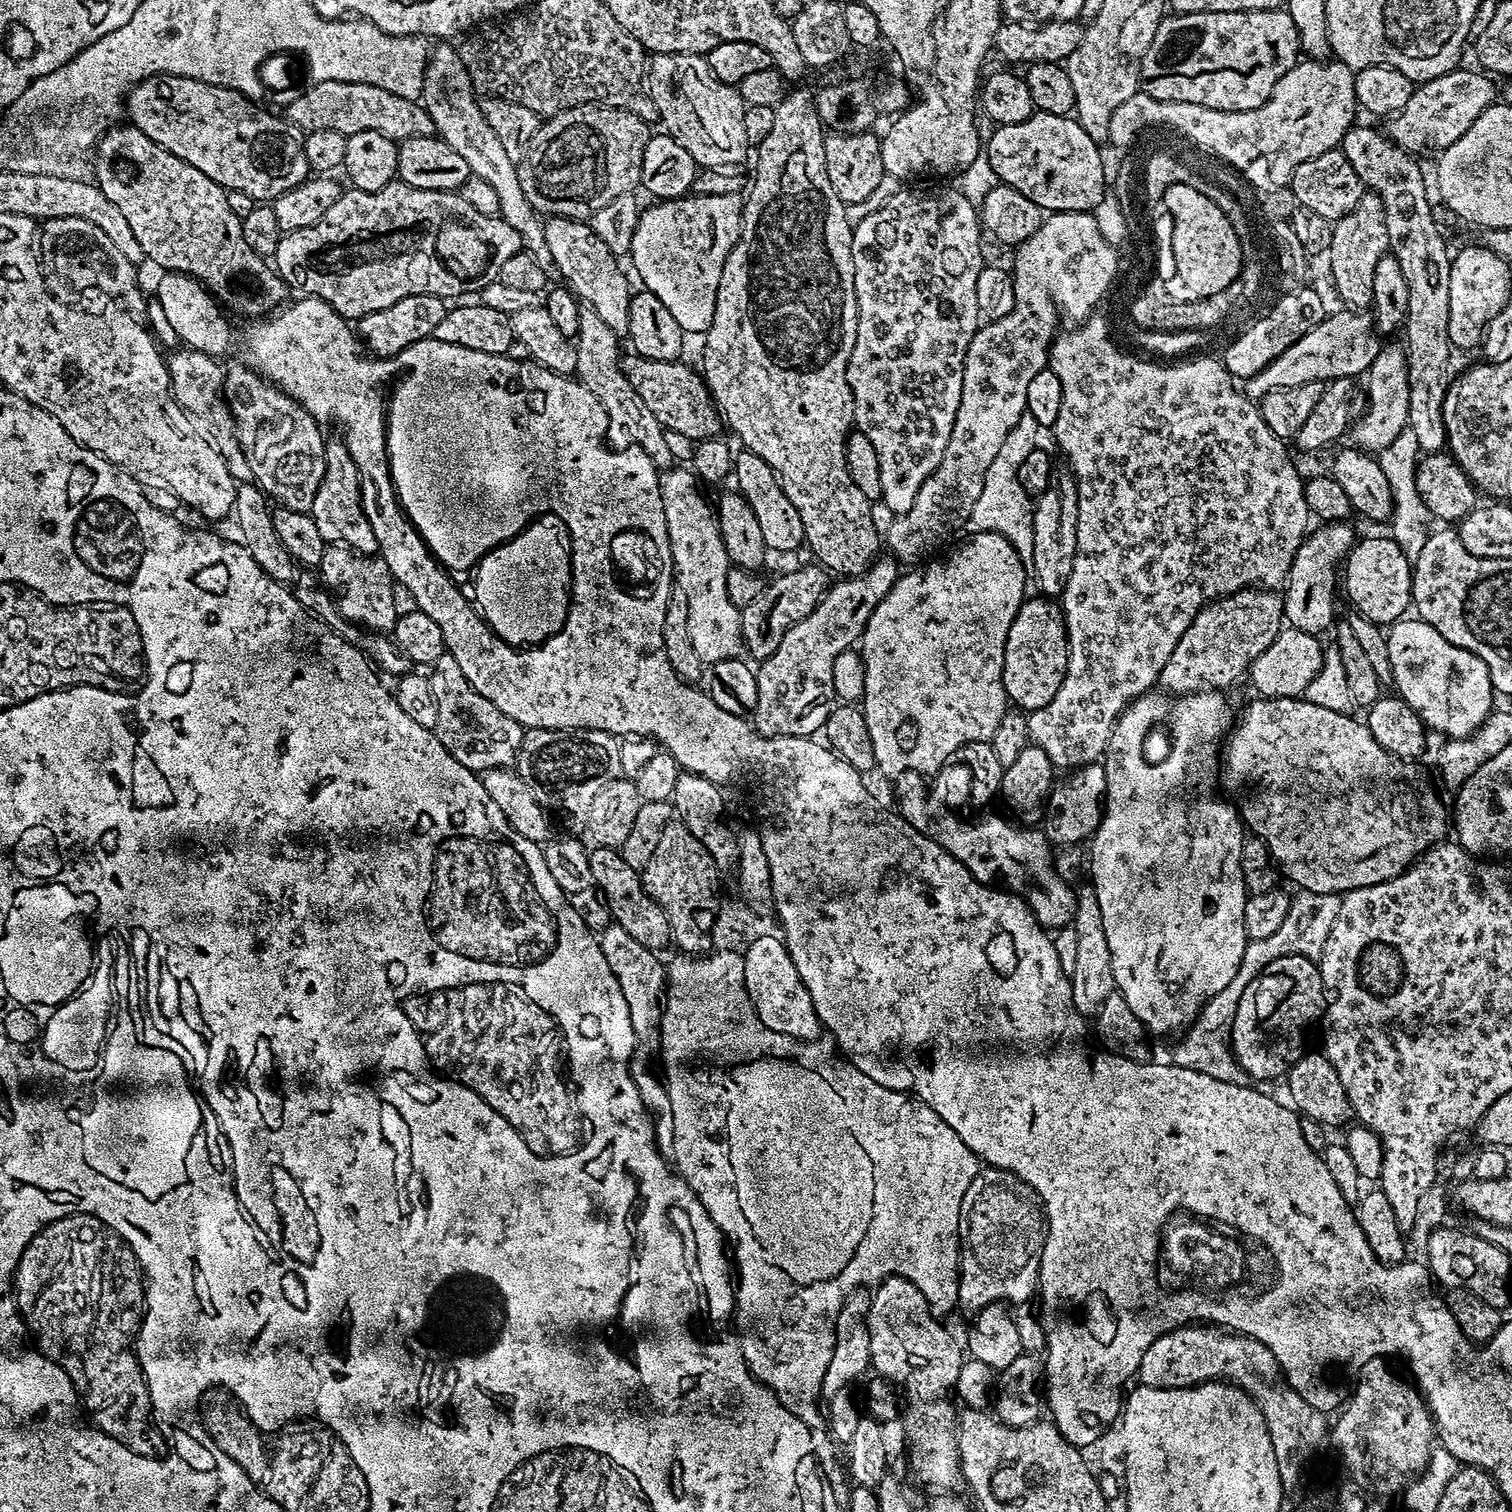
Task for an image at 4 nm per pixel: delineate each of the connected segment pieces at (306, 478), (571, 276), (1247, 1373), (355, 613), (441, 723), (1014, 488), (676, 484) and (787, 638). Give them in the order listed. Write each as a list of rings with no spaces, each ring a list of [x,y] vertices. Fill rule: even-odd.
[[[247,363],[227,365],[224,368],[224,400],[236,423],[238,442],[250,462],[252,480],[260,485],[264,495],[271,498],[279,507],[295,512],[311,513],[312,503],[318,486],[324,477],[324,446],[321,425],[294,398],[290,398],[281,388],[264,379],[255,368]]]
[[[550,216],[543,221],[543,225],[546,246],[550,246],[550,258],[555,271],[557,273],[560,271],[564,275],[563,283],[571,289],[578,301],[592,308],[594,314],[598,314],[598,318],[602,318],[602,322],[610,326],[610,330],[614,330],[617,334],[627,333],[632,292],[630,287],[628,288],[627,278],[620,273],[620,268],[616,265],[619,264],[617,256],[606,246],[606,242],[602,242],[602,238],[598,238],[598,234],[594,234],[591,223],[571,220],[565,216]]]
[[[1189,1322],[1183,1328],[1157,1336],[1150,1350],[1142,1354],[1139,1383],[1151,1388],[1189,1388],[1219,1378],[1234,1381],[1256,1401],[1264,1413],[1268,1429],[1272,1432],[1281,1482],[1292,1480],[1292,1476],[1296,1476],[1296,1464],[1301,1464],[1300,1456],[1304,1456],[1304,1452],[1288,1452],[1288,1448],[1300,1448],[1300,1444],[1308,1448],[1308,1444],[1316,1444],[1316,1436],[1320,1436],[1320,1424],[1312,1420],[1312,1411],[1316,1408],[1299,1399],[1294,1389],[1281,1379],[1282,1373],[1274,1354],[1265,1344],[1252,1336],[1241,1336],[1223,1327],[1212,1327],[1216,1326]],[[1296,1436],[1300,1436],[1300,1440],[1296,1440]]]
[[[328,544],[322,554],[318,572],[324,579],[323,587],[336,601],[336,608],[343,619],[365,630],[381,634],[393,631],[398,617],[397,589],[394,587],[392,571],[380,555],[356,552],[353,548],[347,548],[345,544]]]
[[[447,650],[430,665],[430,679],[434,702],[438,706],[437,726],[434,729],[436,737],[446,746],[446,750],[462,766],[471,772],[483,774],[492,768],[506,768],[515,765],[516,757],[520,754],[524,728],[514,718],[502,714],[490,698],[482,698],[474,686],[462,674],[462,666],[454,654]]]
[[[1025,412],[1020,416],[1008,432],[1006,439],[998,450],[997,457],[990,462],[986,470],[985,481],[982,484],[981,497],[974,502],[974,510],[971,511],[971,525],[979,531],[991,531],[1002,533],[1011,542],[1015,552],[1019,554],[1024,568],[1024,595],[1028,598],[1040,596],[1038,576],[1034,571],[1034,538],[1032,528],[1032,498],[1023,489],[1022,482],[1018,480],[1018,469],[1022,461],[1035,447],[1034,436],[1039,433],[1040,427],[1034,420],[1034,416]]]
[[[673,466],[663,473],[660,485],[659,503],[664,504],[662,520],[668,524],[668,537],[672,551],[671,567],[674,569],[675,579],[682,590],[686,590],[686,600],[690,602],[690,642],[698,653],[698,658],[705,665],[712,665],[719,660],[736,658],[742,652],[742,637],[740,635],[741,609],[728,597],[727,578],[730,561],[728,551],[720,537],[720,521],[713,505],[708,505],[706,497],[700,493],[701,485],[691,467]]]
[[[877,558],[873,560],[871,568],[859,576],[840,578],[829,587],[827,594],[806,614],[806,618],[798,621],[793,628],[778,642],[778,650],[770,654],[770,658],[759,661],[755,669],[758,682],[758,702],[752,707],[750,713],[751,723],[757,732],[763,736],[810,736],[815,737],[821,731],[826,718],[832,713],[834,701],[837,699],[834,690],[834,662],[838,654],[849,651],[852,644],[861,639],[864,628],[868,625],[870,614],[886,598],[886,594],[895,586],[902,575],[902,568],[895,559]]]

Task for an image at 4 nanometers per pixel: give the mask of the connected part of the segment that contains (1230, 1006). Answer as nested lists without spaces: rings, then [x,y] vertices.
[[[1297,891],[1292,896],[1292,905],[1286,919],[1274,934],[1266,938],[1249,940],[1246,954],[1242,954],[1242,962],[1238,966],[1238,974],[1223,989],[1204,1003],[1200,1015],[1188,1025],[1179,1037],[1180,1041],[1172,1048],[1171,1063],[1182,1066],[1186,1070],[1198,1070],[1198,1074],[1207,1074],[1219,1081],[1231,1084],[1245,1083],[1246,1077],[1232,1052],[1232,1027],[1234,1014],[1238,1014],[1238,1002],[1242,1002],[1242,994],[1246,994],[1246,986],[1266,970],[1270,962],[1283,956],[1310,956],[1318,958],[1326,946],[1326,938],[1330,938],[1330,930],[1334,926],[1334,918],[1338,918],[1341,893],[1318,894],[1317,892]]]

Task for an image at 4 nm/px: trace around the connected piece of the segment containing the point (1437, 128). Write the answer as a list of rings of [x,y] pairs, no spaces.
[[[1457,66],[1452,72],[1413,87],[1410,102],[1406,102],[1406,106],[1387,121],[1387,135],[1399,148],[1409,154],[1417,154],[1428,143],[1439,146],[1453,144],[1493,104],[1498,96],[1497,81],[1475,67],[1464,67]]]

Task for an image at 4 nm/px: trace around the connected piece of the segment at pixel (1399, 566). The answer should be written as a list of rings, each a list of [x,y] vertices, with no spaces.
[[[1391,535],[1368,536],[1365,540],[1357,539],[1353,543],[1342,568],[1342,592],[1348,595],[1348,600],[1353,609],[1360,611],[1370,620],[1379,626],[1391,626],[1409,611],[1412,604],[1412,566],[1413,561],[1398,546]]]

